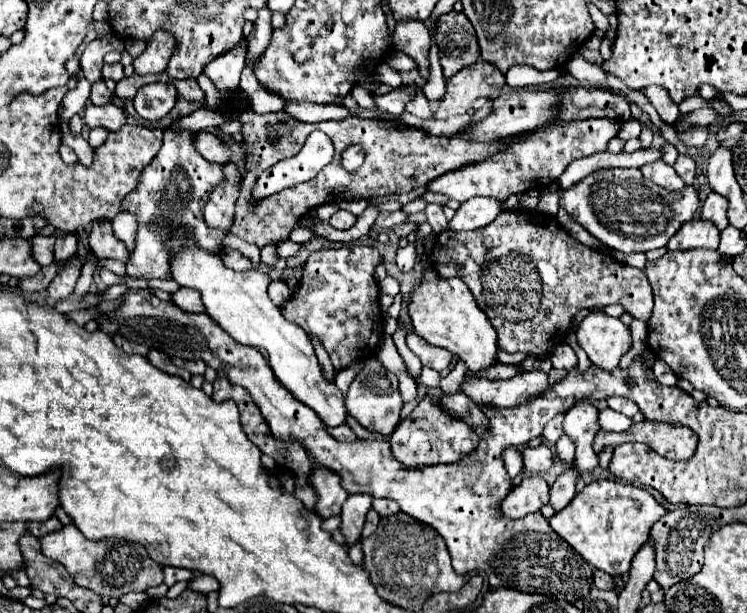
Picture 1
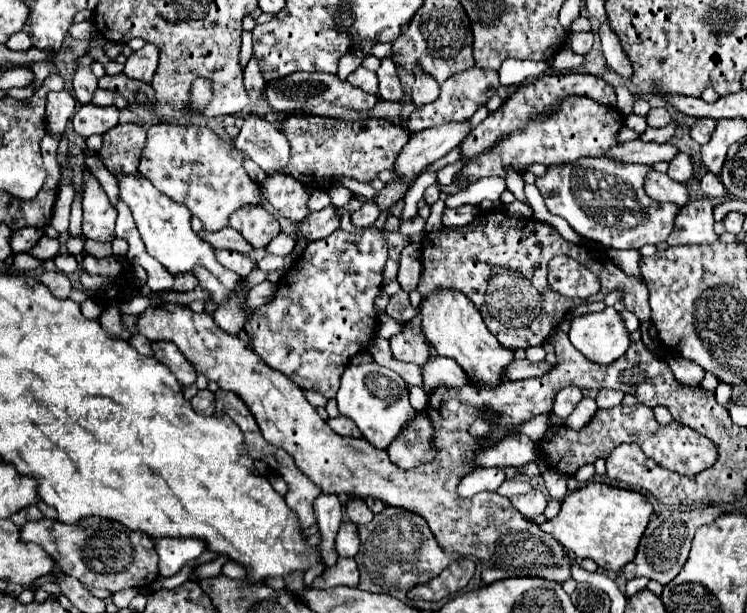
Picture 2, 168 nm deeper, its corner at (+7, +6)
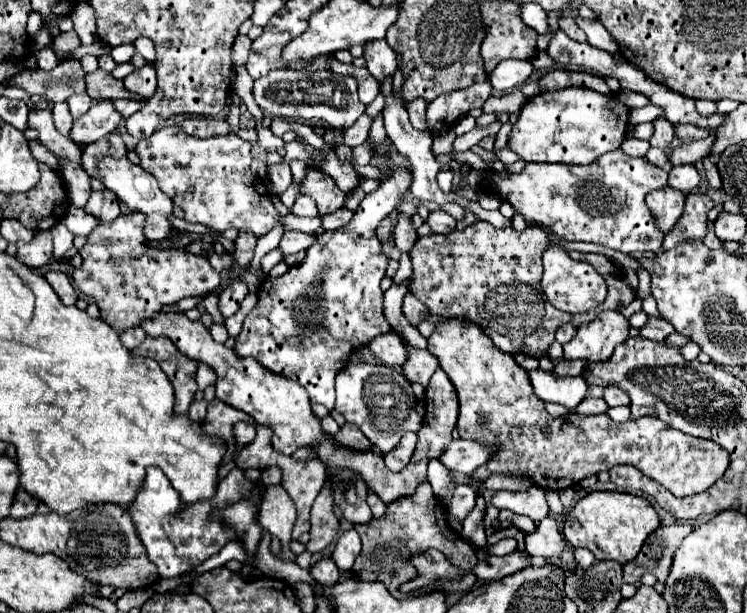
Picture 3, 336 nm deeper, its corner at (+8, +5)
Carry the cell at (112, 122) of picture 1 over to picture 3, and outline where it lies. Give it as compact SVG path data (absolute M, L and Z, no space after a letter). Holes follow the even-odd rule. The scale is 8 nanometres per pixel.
M96 101L86 115L74 121L70 129L70 139L78 145L90 145L104 135L110 135L120 121L122 115L114 109L112 101Z

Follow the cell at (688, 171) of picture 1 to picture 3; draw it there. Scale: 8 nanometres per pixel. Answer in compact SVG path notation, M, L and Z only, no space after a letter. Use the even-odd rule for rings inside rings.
M680 165L680 167L674 167L670 171L668 185L682 191L682 193L694 191L698 187L698 183L700 183L700 175L698 175L694 165Z

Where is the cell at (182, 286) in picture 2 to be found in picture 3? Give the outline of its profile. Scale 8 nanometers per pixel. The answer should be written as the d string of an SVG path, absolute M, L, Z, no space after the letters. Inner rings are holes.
M126 211L112 223L100 223L80 249L82 265L74 269L74 283L94 299L100 307L100 319L118 333L138 327L142 319L148 319L164 305L176 305L180 299L208 293L220 285L220 273L210 267L206 257L192 255L186 247L152 249L146 243L144 215Z

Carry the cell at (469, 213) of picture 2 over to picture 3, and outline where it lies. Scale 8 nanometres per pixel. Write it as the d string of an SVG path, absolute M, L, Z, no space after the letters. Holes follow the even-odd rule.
M438 209L438 211L432 211L426 219L426 223L430 225L432 233L438 233L438 235L448 235L456 229L456 219L452 215L448 215L446 211Z

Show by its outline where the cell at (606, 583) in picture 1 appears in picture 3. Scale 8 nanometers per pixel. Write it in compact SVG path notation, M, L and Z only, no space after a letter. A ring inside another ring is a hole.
M576 549L576 551L574 551L574 557L576 557L576 563L578 563L582 569L588 569L588 567L592 567L592 565L596 563L596 557L594 557L592 551L588 551L588 549Z

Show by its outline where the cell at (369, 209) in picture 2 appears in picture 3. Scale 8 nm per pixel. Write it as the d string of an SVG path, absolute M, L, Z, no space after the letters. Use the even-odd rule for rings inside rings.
M340 209L340 211L336 211L336 213L330 213L330 215L324 215L322 217L322 227L326 229L326 231L334 231L334 229L338 229L338 227L344 227L346 223L350 223L350 219L352 219L352 211L348 211L348 209Z

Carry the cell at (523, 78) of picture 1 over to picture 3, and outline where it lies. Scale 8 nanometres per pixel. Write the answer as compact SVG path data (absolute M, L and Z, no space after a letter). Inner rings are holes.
M506 59L504 63L498 63L498 67L490 73L490 83L494 87L494 91L500 93L508 93L520 85L524 85L530 75L532 75L534 67L528 61L520 61L520 59Z

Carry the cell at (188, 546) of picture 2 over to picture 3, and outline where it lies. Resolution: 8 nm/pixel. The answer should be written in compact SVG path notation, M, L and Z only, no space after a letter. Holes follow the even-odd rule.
M148 467L146 479L140 485L134 501L126 511L130 513L138 539L142 541L148 559L156 565L160 577L178 577L188 573L192 567L204 563L212 555L216 555L228 541L234 541L238 535L232 527L224 527L220 517L212 517L212 511L232 507L242 499L252 499L252 491L258 483L248 481L244 471L234 467L216 487L216 495L206 501L196 503L182 503L180 493L170 485L168 477L162 469Z

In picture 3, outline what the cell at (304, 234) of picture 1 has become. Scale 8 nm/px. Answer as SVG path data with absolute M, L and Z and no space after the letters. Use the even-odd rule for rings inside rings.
M274 249L274 251L270 251L268 255L264 255L264 259L262 259L262 271L268 275L270 273L270 269L276 265L276 263L280 263L282 261L282 253L278 251L278 249Z

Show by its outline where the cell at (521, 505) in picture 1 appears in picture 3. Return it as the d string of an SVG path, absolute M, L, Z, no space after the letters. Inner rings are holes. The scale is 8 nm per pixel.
M530 487L524 493L500 491L492 497L492 505L498 509L508 509L516 515L526 515L534 523L538 523L540 519L544 519L550 513L548 503L546 503L546 495L538 487Z

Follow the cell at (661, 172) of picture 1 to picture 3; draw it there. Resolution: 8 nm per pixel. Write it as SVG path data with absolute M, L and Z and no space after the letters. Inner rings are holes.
M672 187L658 189L646 195L646 205L652 211L652 217L656 219L656 225L660 227L660 231L664 231L664 235L672 231L672 227L676 225L676 219L682 215L684 199L686 195Z

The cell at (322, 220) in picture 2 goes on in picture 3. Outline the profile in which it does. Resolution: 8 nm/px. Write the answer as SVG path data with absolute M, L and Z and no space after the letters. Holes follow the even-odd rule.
M286 231L282 235L282 241L278 245L278 249L282 251L284 257L288 255L294 255L298 251L304 251L308 249L312 243L314 243L316 235L310 235L310 233L300 233L300 231Z

